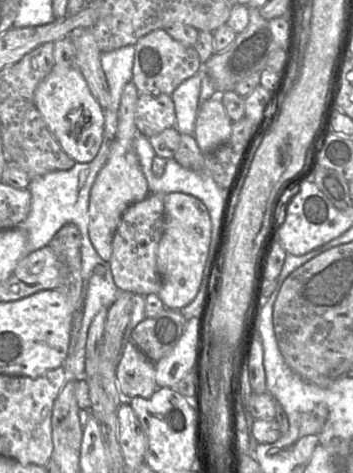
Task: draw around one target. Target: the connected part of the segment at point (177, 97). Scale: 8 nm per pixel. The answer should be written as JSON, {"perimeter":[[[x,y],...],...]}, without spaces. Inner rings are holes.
{"perimeter":[[[202,68],[200,72],[182,82],[170,96],[175,105],[174,128],[181,134],[193,136],[199,105],[213,96],[218,96],[218,93]]]}

